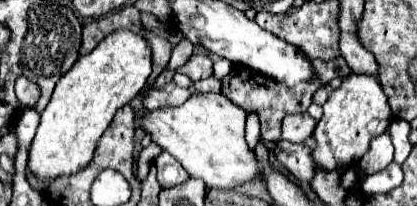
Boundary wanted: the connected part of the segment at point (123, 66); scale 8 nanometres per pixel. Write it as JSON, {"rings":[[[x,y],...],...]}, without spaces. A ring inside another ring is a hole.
{"rings":[[[117,30],[103,38],[93,52],[81,56],[59,80],[29,148],[29,170],[41,182],[81,172],[91,162],[97,142],[111,126],[115,112],[129,104],[151,74],[151,50],[145,38],[129,30]]]}

